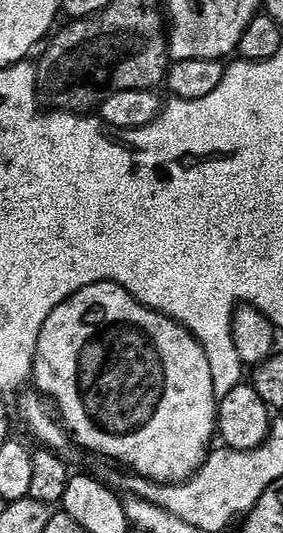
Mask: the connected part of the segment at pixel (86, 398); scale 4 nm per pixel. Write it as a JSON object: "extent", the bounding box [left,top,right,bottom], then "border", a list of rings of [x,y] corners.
{"extent":[32,281,220,483],"border":[[[101,281],[92,287],[84,287],[80,291],[76,291],[64,303],[60,303],[60,307],[56,307],[52,311],[52,315],[48,315],[48,319],[44,323],[44,327],[40,331],[40,339],[38,340],[38,349],[34,352],[34,372],[32,374],[32,381],[35,385],[37,392],[45,395],[47,398],[52,399],[52,404],[69,436],[75,442],[78,441],[86,449],[91,449],[91,454],[99,457],[107,458],[119,466],[125,467],[127,470],[133,471],[139,477],[147,477],[150,481],[160,481],[163,483],[177,483],[179,481],[187,481],[188,478],[193,477],[197,473],[198,468],[202,466],[207,459],[208,454],[211,452],[212,444],[210,440],[215,440],[216,426],[218,424],[218,402],[220,400],[219,394],[215,393],[212,387],[212,367],[208,367],[208,355],[204,355],[204,344],[195,334],[189,333],[179,321],[173,321],[171,317],[165,317],[162,313],[157,313],[154,309],[148,308],[147,305],[140,304],[137,299],[129,293],[124,287],[120,287],[111,281]]]}

